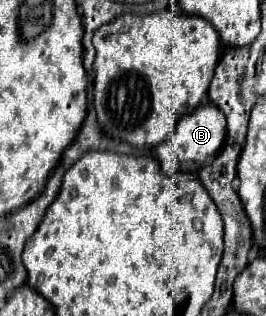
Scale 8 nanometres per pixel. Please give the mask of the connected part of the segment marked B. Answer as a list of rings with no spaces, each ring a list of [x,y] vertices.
[[[211,102],[201,104],[193,114],[185,116],[177,124],[177,130],[173,132],[169,140],[165,140],[163,144],[155,148],[157,158],[161,160],[163,174],[175,176],[181,172],[199,172],[201,168],[209,166],[209,162],[217,158],[219,148],[225,142],[225,136],[227,136],[227,126],[225,126],[225,116],[221,114],[221,110],[217,110],[217,106],[213,106]]]

